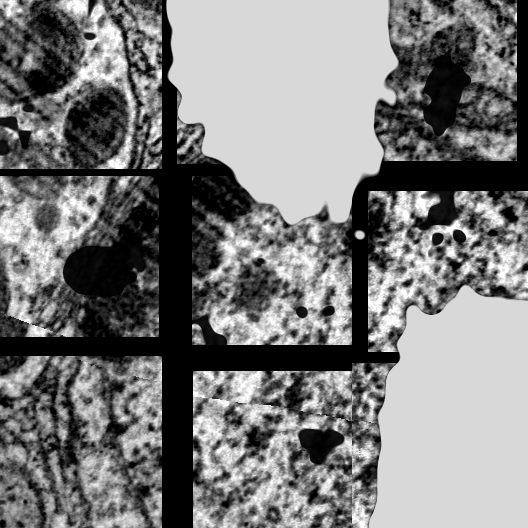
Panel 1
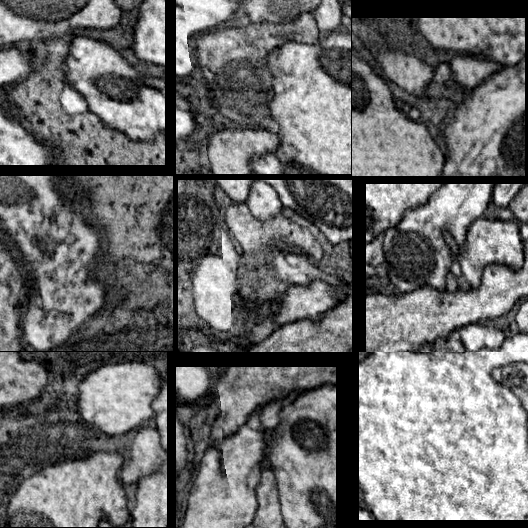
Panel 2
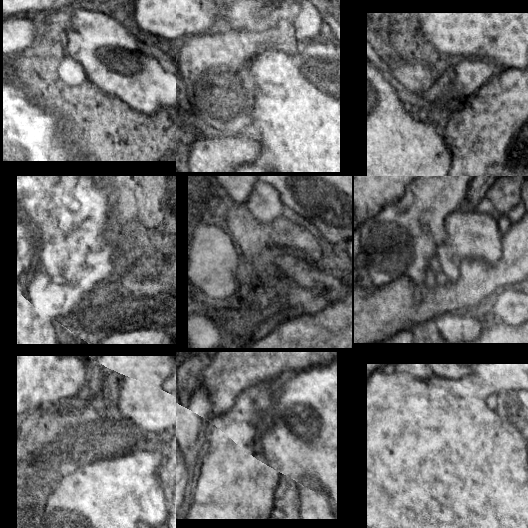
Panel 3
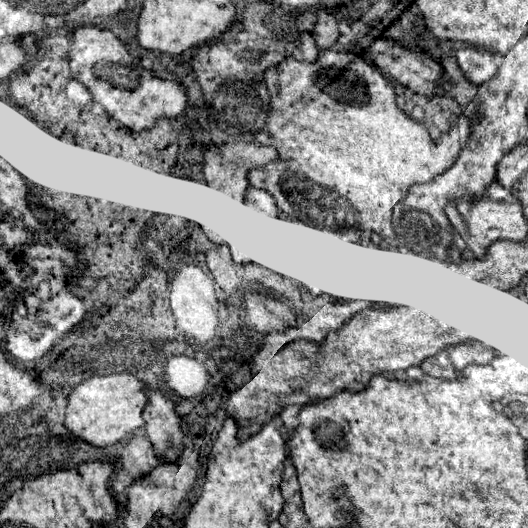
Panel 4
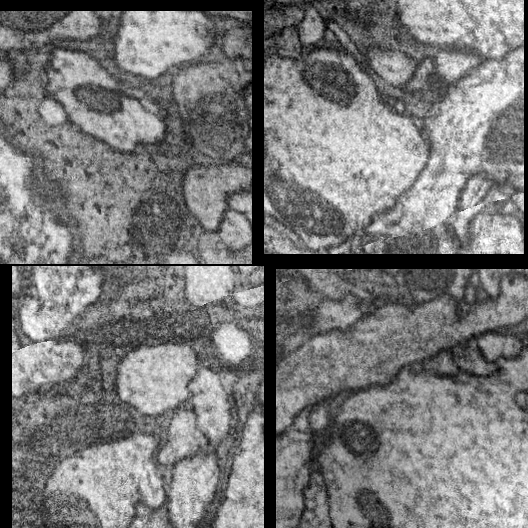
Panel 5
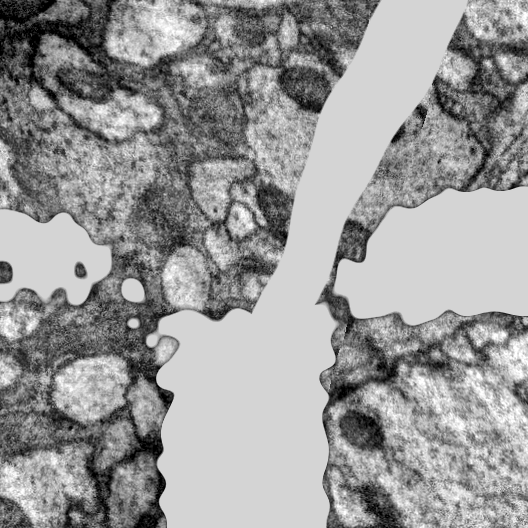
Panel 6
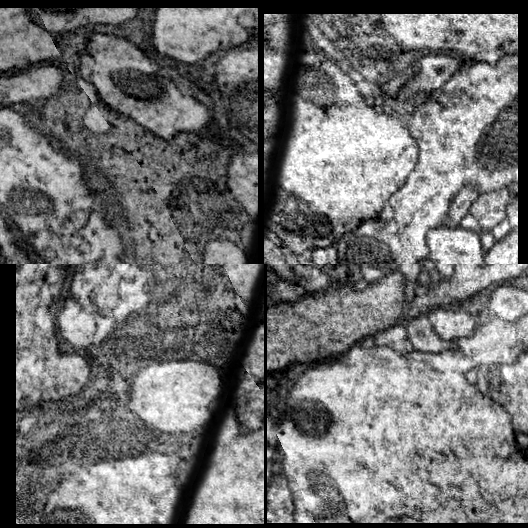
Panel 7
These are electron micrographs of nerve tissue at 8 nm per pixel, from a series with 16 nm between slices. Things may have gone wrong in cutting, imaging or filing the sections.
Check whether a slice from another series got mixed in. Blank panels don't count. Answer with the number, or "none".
1

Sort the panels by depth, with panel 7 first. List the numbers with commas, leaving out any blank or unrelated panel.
7, 3, 5, 2, 6, 4

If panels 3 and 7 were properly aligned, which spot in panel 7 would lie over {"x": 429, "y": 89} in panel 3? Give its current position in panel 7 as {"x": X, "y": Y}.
{"x": 391, "y": 82}

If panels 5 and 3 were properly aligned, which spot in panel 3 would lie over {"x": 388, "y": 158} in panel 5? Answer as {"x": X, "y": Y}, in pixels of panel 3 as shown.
{"x": 411, "y": 167}

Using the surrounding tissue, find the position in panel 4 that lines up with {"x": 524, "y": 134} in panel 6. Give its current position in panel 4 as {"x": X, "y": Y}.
{"x": 507, "y": 106}

